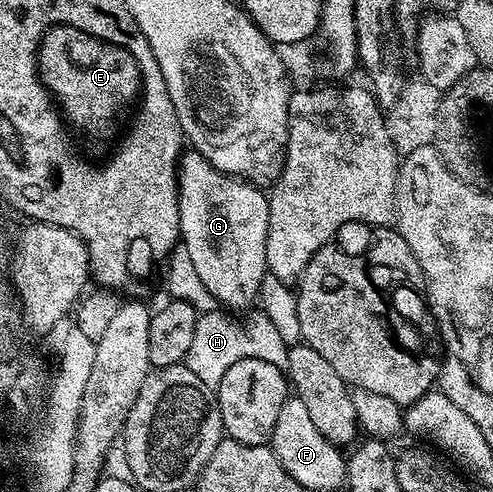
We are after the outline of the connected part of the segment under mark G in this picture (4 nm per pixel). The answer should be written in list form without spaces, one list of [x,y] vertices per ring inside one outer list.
[[[194,148],[184,149],[177,171],[179,179],[179,236],[189,250],[189,260],[197,275],[220,307],[243,310],[256,301],[259,285],[267,269],[267,233],[269,232],[268,195],[260,187],[229,174],[222,174]]]

